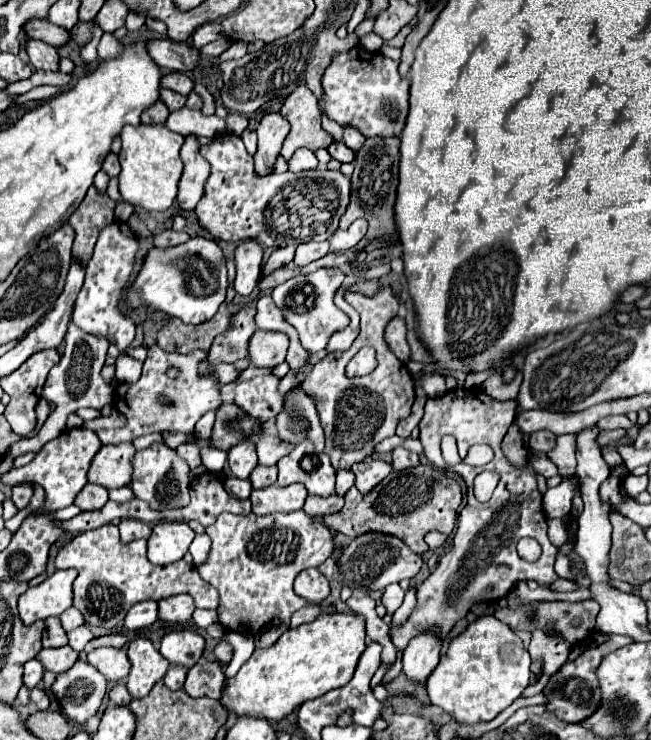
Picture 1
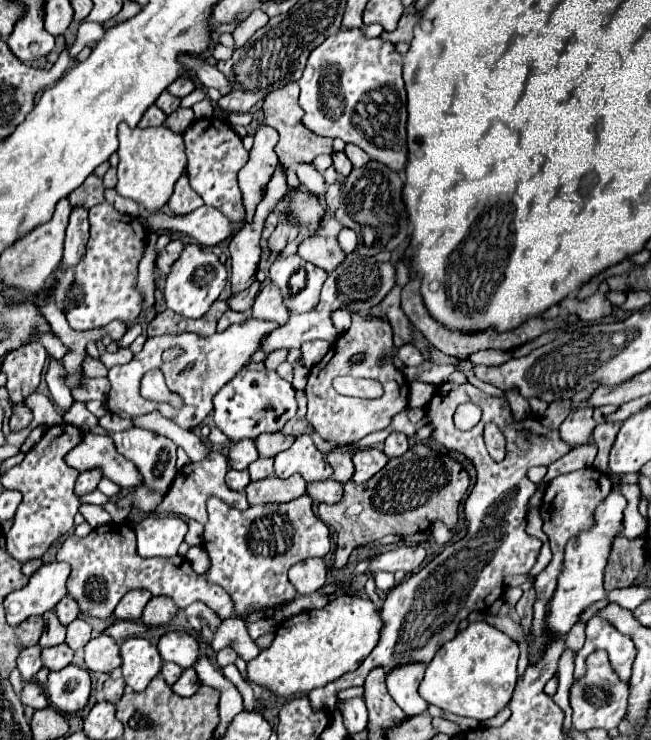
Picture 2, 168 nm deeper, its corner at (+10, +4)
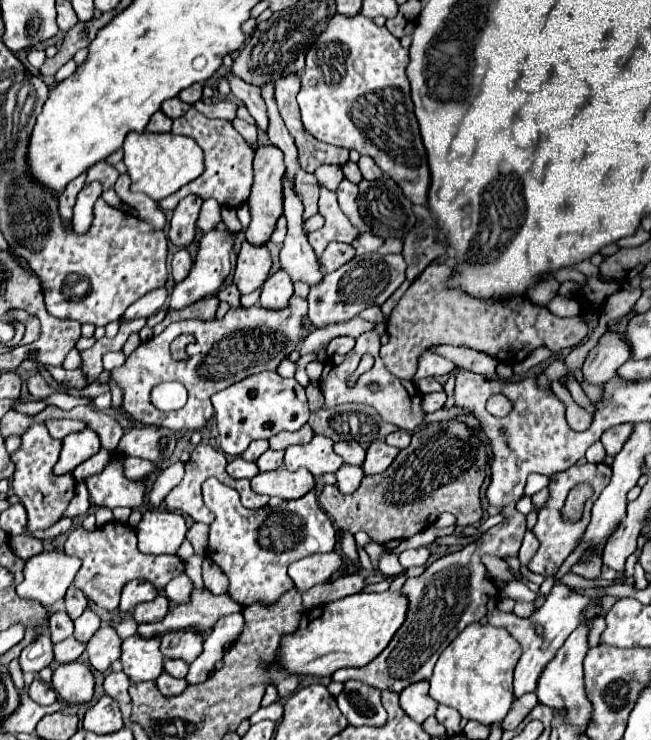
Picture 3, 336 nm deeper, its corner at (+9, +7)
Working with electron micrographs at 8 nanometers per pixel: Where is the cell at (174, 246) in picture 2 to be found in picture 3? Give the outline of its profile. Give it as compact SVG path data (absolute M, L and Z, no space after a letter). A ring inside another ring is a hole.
M181 250L181 252L175 252L173 254L173 260L171 260L171 272L173 272L173 278L175 282L179 280L185 280L185 276L189 276L189 268L193 266L193 260L191 260L191 254Z

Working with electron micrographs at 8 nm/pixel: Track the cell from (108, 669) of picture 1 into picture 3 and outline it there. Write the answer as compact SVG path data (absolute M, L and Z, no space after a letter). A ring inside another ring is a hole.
M101 626L87 642L89 662L95 670L105 672L121 656L121 638L113 626Z

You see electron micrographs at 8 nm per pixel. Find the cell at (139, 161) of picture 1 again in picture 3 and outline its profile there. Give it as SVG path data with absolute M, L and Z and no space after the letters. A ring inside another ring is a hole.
M129 132L123 144L123 150L125 150L123 162L127 166L127 174L131 176L131 190L143 192L151 196L155 202L177 192L179 188L183 188L185 184L201 176L201 172L205 170L201 146L193 138L177 136L171 132L169 134Z

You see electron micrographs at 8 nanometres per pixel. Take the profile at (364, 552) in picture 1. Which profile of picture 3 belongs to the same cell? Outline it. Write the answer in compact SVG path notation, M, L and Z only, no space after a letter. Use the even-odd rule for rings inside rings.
M421 546L421 548L415 548L415 550L405 550L399 554L399 562L401 566L407 570L411 566L423 566L427 560L429 560L431 552L427 546Z

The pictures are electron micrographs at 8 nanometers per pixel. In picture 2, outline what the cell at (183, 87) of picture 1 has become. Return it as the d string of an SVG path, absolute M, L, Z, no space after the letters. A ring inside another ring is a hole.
M180 77L180 79L176 79L174 83L168 85L168 91L172 95L176 95L176 97L184 97L184 95L188 95L188 93L194 91L194 83L188 77Z

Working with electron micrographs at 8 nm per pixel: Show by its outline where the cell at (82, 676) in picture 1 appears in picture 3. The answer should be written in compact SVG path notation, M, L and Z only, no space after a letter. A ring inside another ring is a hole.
M69 662L57 666L53 674L53 690L69 704L85 704L93 696L93 674L81 662Z

